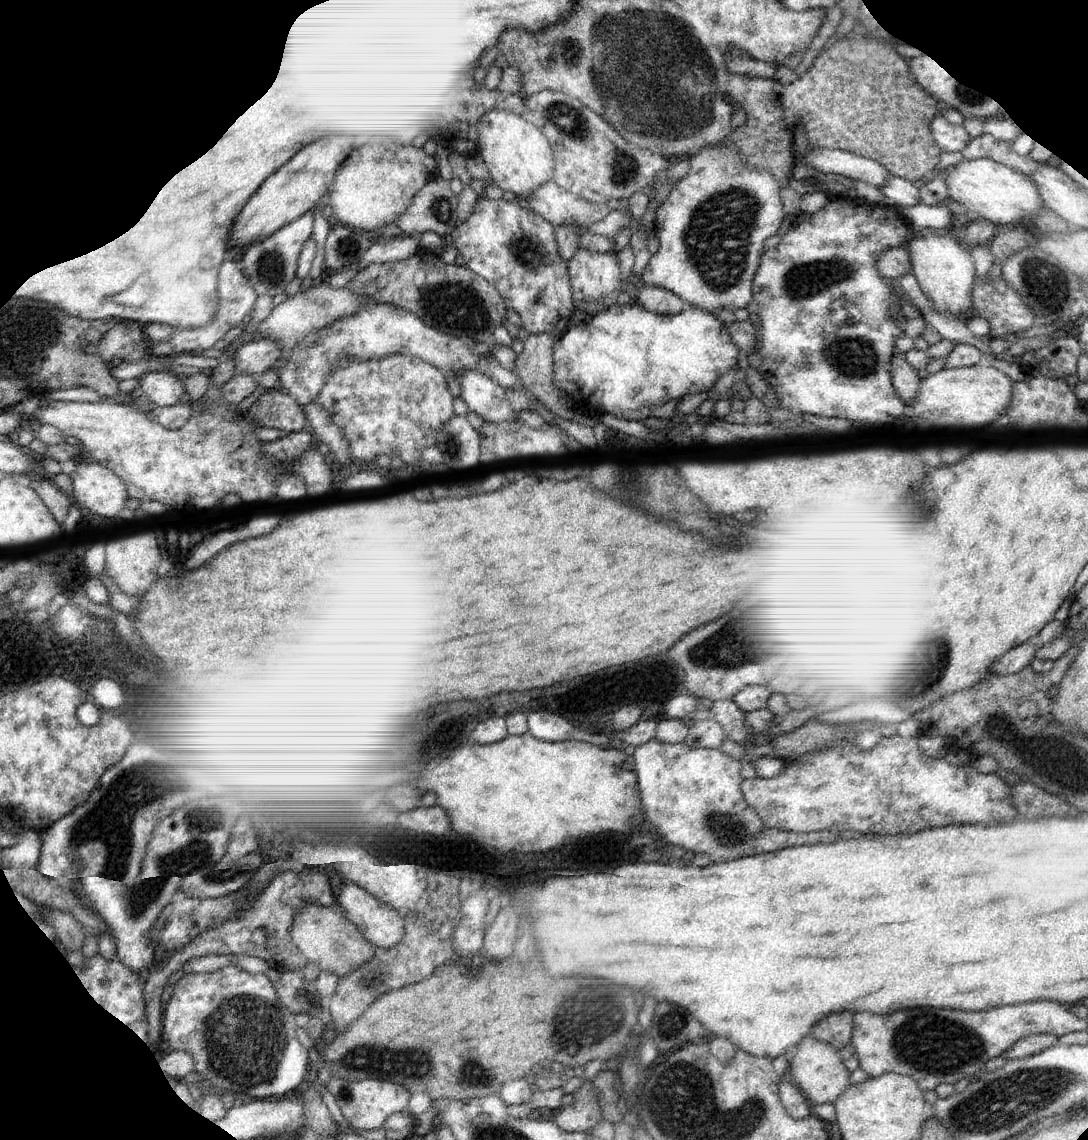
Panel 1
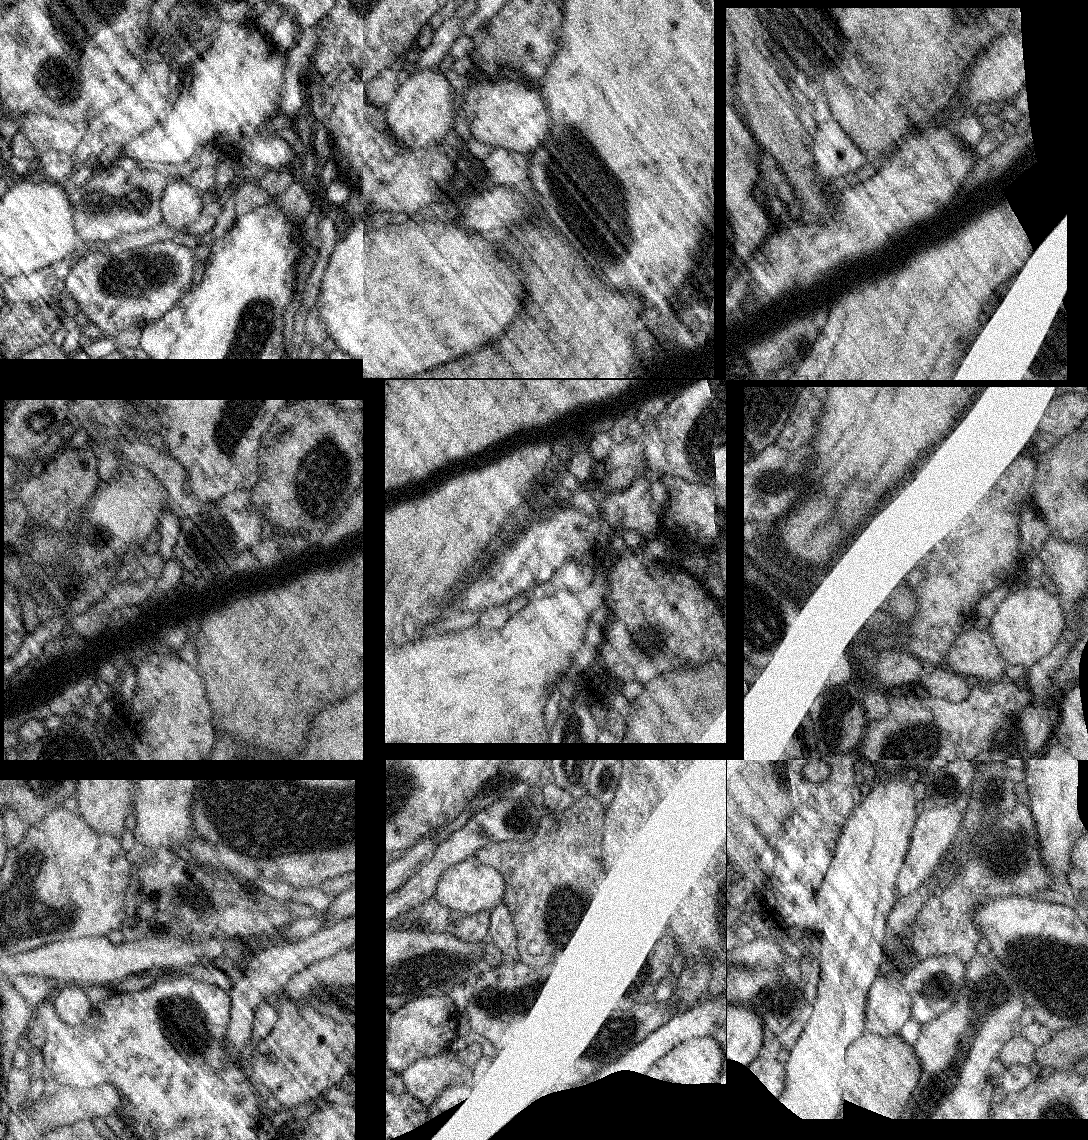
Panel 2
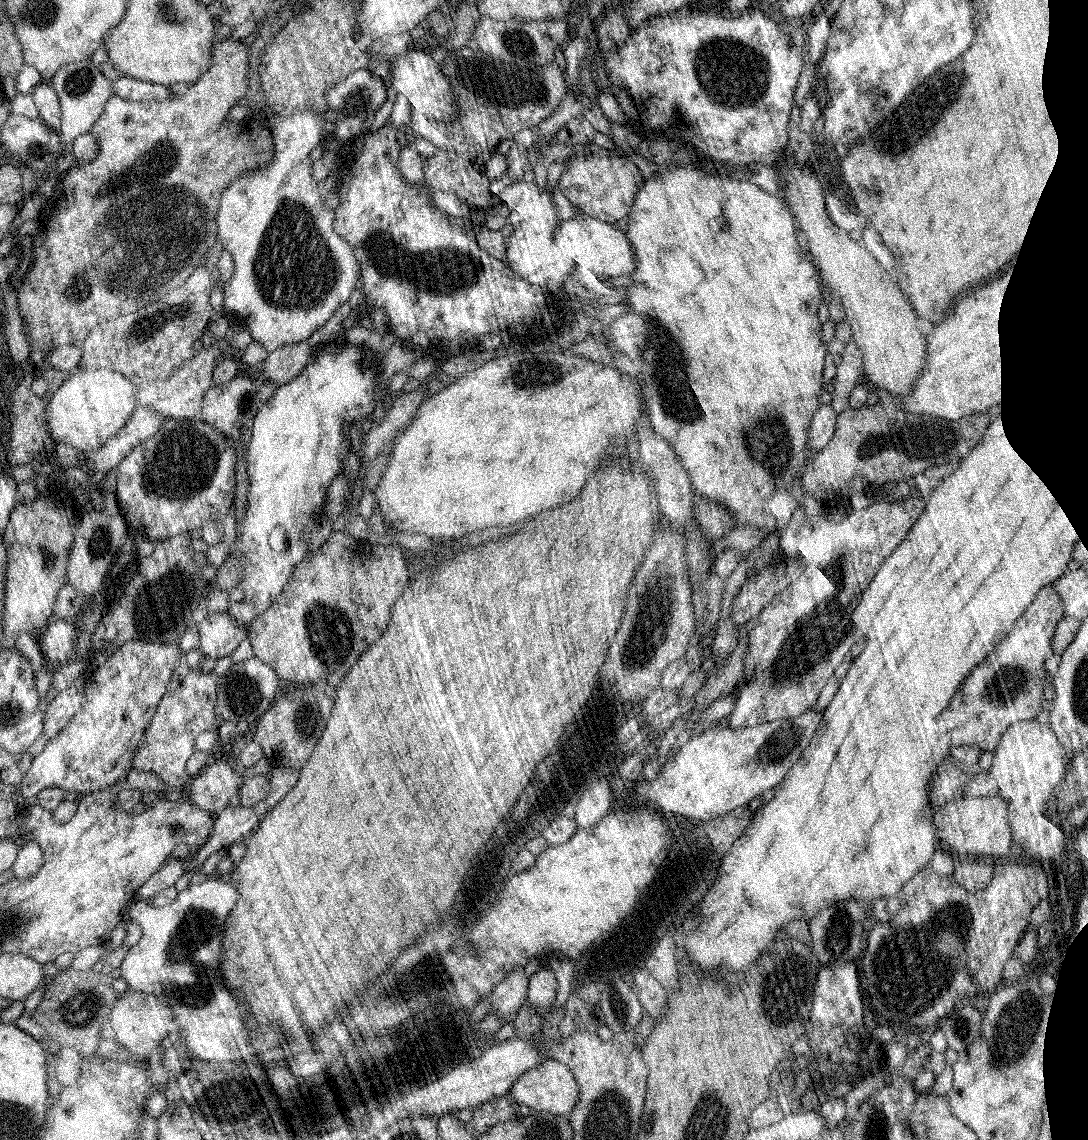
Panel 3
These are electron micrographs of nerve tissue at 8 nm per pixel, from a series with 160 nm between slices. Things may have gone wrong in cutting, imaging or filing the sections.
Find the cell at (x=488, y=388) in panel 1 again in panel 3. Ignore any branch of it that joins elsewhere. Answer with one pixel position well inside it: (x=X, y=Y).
(x=217, y=635)

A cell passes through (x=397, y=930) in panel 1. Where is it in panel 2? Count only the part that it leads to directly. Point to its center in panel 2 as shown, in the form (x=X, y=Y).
(x=471, y=887)

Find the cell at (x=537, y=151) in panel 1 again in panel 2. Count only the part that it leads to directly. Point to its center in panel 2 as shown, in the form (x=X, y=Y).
(x=32, y=228)

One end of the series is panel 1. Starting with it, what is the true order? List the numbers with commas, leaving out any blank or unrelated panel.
1, 3, 2

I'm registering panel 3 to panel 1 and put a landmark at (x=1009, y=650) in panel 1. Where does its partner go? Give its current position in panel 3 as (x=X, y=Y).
(x=829, y=405)

